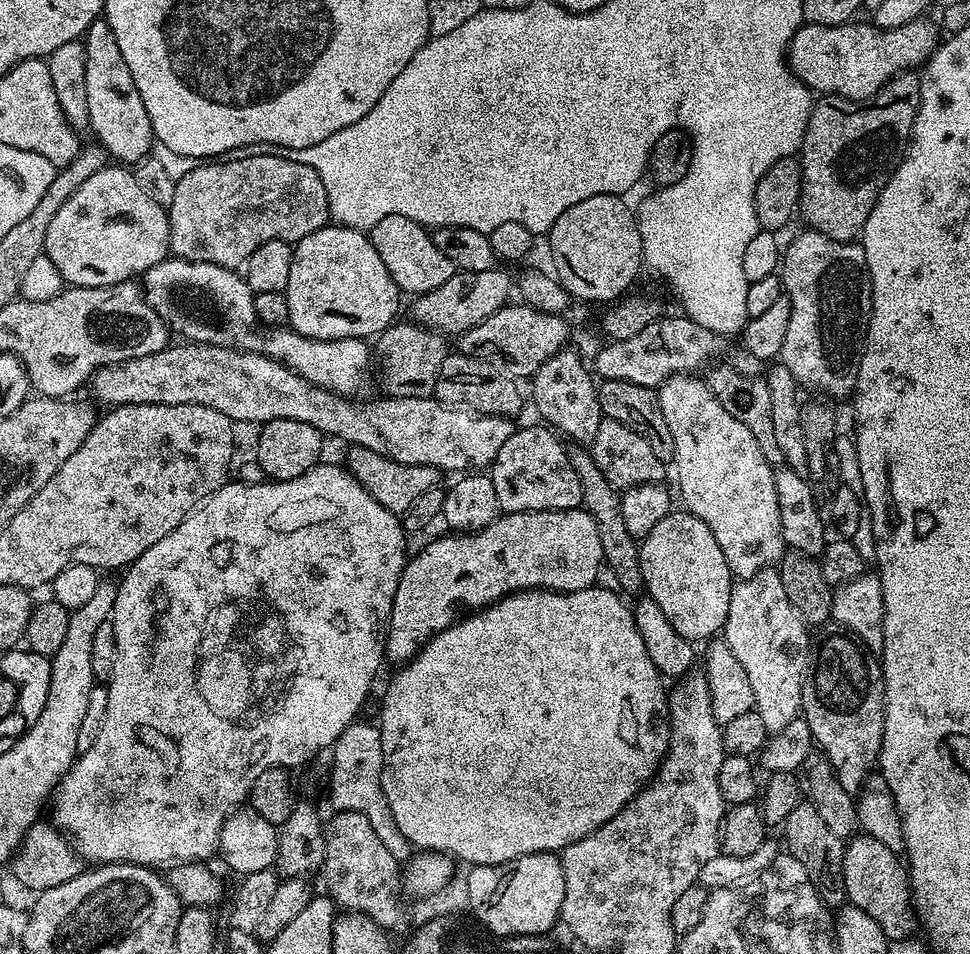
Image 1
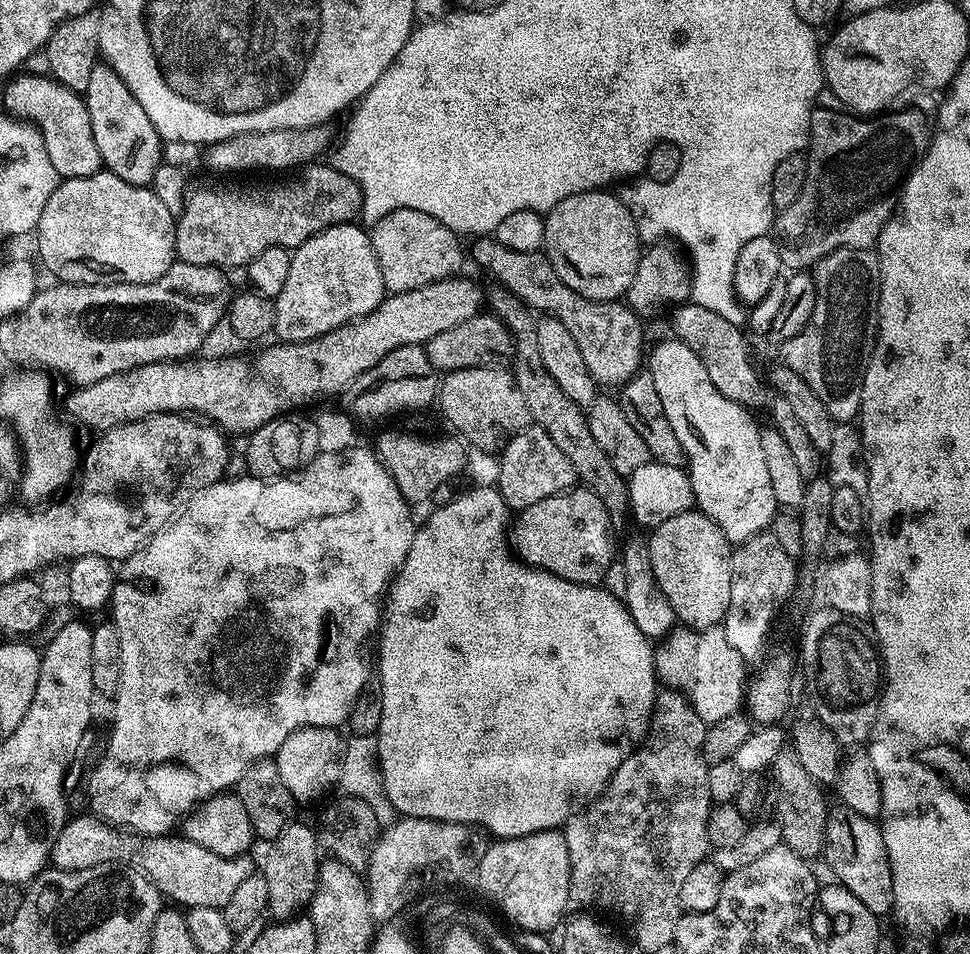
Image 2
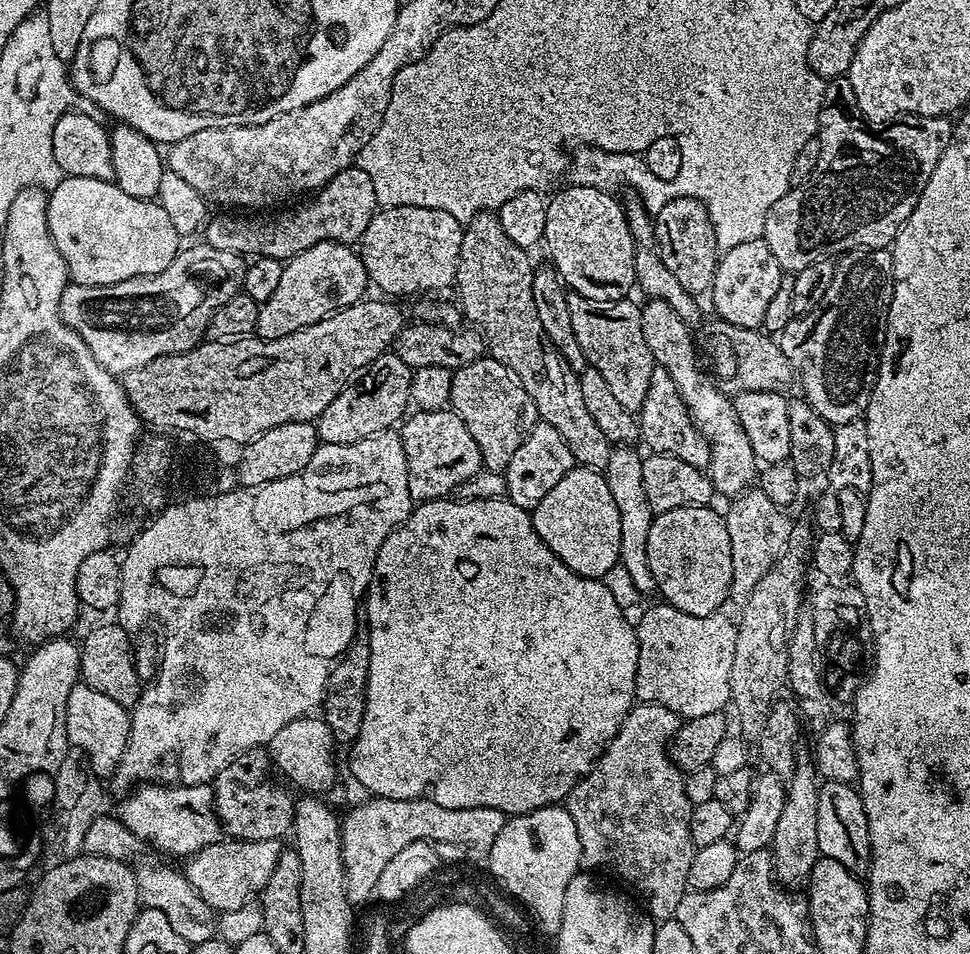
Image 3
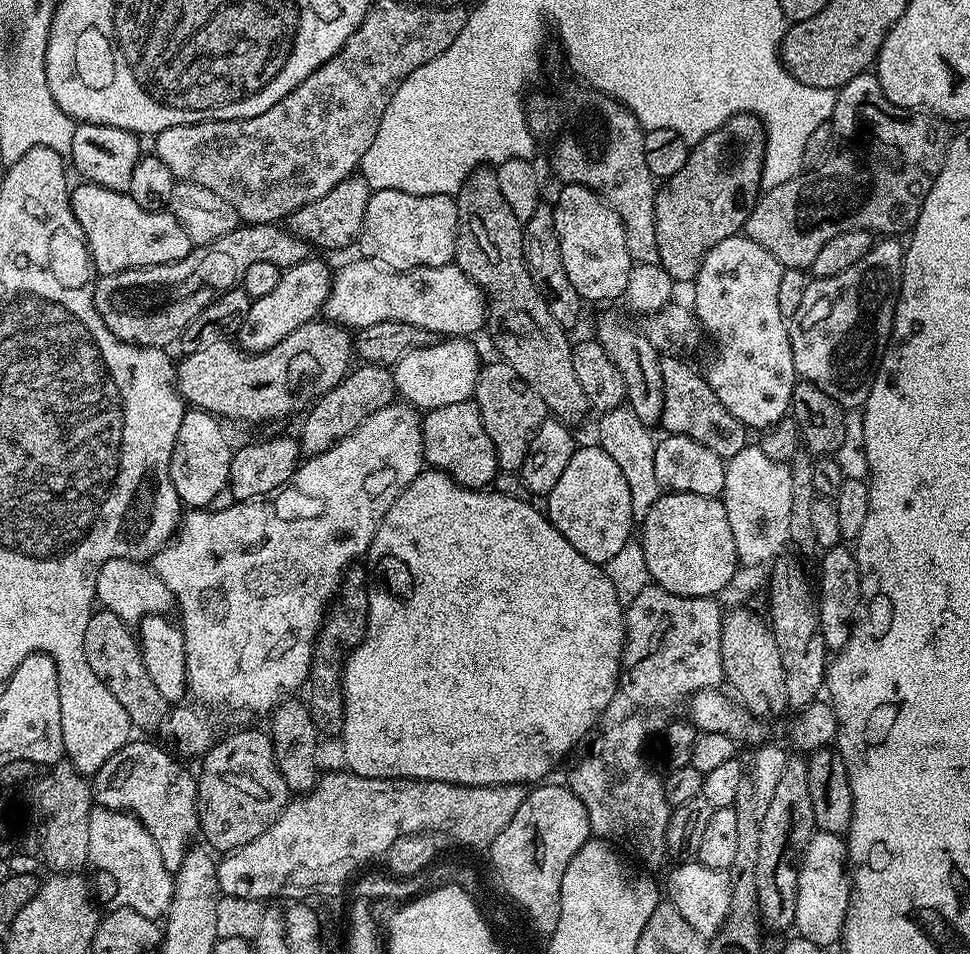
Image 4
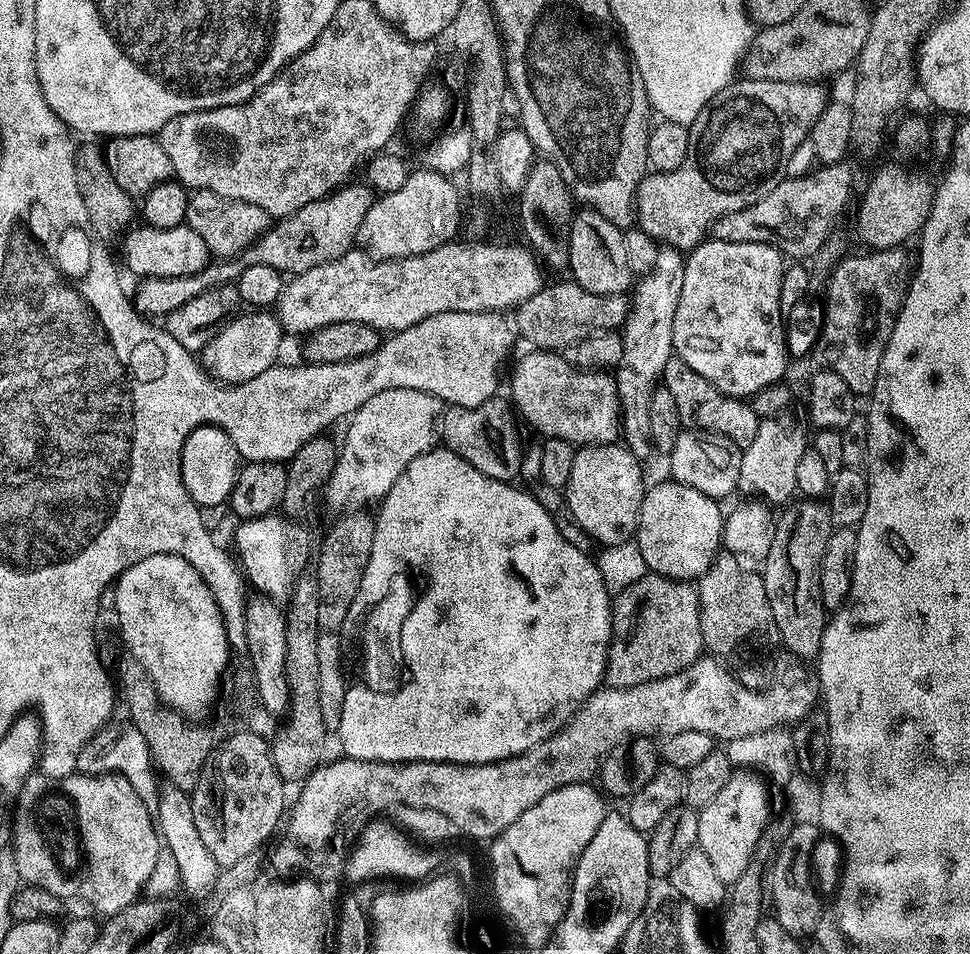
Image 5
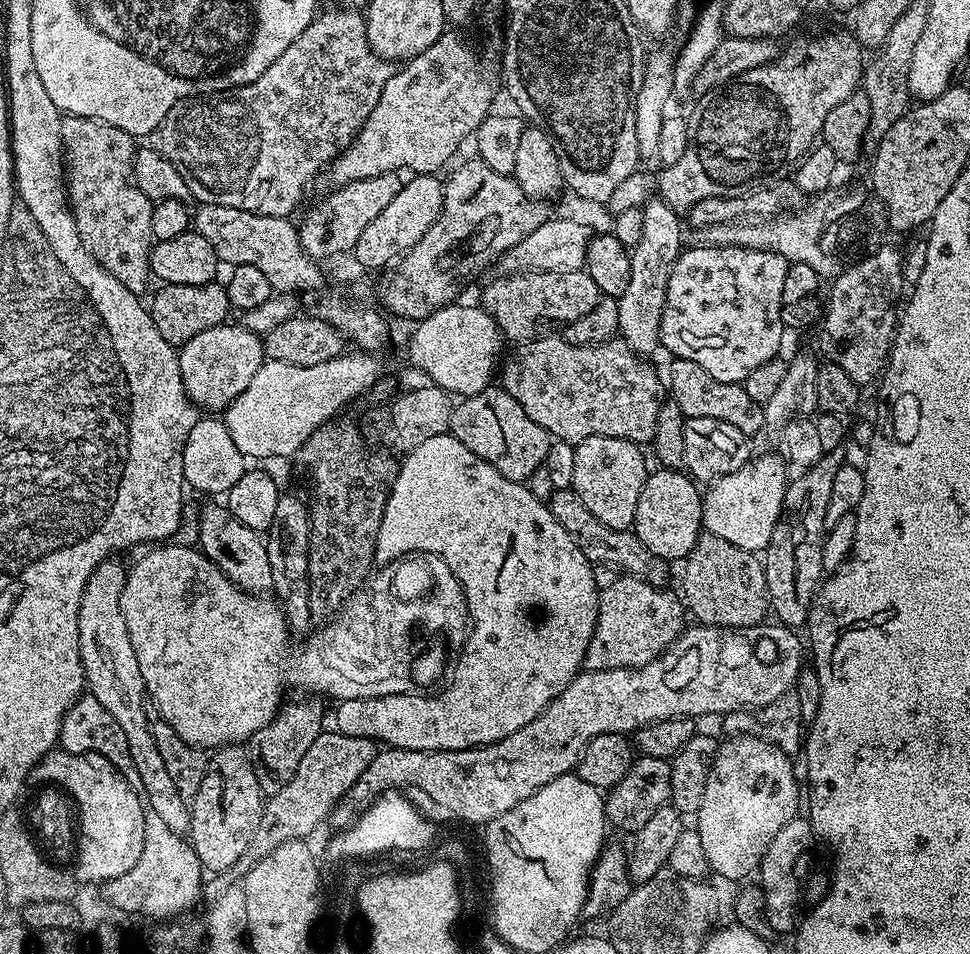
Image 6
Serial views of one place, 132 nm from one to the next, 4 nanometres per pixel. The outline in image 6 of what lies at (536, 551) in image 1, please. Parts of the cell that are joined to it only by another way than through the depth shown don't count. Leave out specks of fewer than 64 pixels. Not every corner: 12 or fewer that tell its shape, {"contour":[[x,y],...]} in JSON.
{"contour":[[626,438],[574,447],[571,489],[614,530],[636,523],[650,465]]}

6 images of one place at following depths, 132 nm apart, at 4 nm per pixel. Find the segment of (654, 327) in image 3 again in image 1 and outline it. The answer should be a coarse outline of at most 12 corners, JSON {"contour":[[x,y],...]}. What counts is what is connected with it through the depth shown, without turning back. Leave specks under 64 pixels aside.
{"contour":[[699,375],[658,395],[683,507],[733,577],[786,545],[774,465]]}

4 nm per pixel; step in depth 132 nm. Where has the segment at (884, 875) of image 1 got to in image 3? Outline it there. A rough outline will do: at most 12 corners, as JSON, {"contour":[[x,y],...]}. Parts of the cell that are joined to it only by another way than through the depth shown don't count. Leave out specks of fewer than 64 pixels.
{"contour":[[824,780],[818,846],[863,877],[870,826],[853,785]]}

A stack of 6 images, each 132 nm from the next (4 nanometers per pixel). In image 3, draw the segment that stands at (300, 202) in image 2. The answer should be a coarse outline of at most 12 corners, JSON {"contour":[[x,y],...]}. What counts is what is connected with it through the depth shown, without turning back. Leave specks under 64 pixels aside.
{"contour":[[342,170],[273,220],[209,219],[212,248],[287,262],[327,240],[355,245],[374,182]]}

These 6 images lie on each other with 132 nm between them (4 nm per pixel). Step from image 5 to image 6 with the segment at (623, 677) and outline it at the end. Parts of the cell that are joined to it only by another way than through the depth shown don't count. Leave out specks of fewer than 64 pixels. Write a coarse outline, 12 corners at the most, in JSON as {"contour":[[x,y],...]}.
{"contour":[[640,576],[600,589],[589,672],[646,666],[686,605]]}

